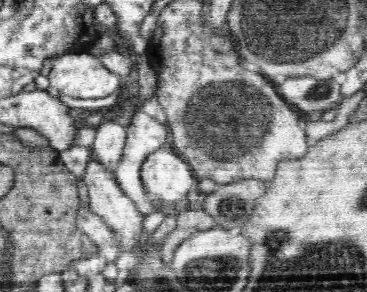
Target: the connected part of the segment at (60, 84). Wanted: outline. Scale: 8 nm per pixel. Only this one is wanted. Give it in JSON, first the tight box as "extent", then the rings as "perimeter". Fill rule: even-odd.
{"extent":[51,51,125,99],"perimeter":[[[89,51],[67,53],[52,59],[51,87],[69,97],[97,99],[117,92],[125,81],[108,71]]]}

